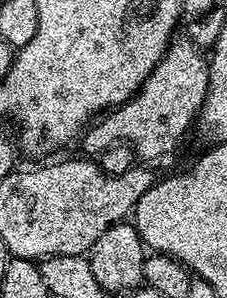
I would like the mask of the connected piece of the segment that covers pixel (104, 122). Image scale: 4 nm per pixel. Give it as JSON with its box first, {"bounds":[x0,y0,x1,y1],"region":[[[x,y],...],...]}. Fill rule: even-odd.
{"bounds":[83,39,209,162],"region":[[[188,39],[174,40],[170,44],[169,50],[165,52],[165,57],[155,67],[155,71],[145,80],[143,87],[130,101],[125,101],[106,112],[96,123],[90,124],[84,130],[83,142],[85,141],[86,154],[100,155],[112,145],[122,143],[129,146],[142,162],[161,161],[164,157],[169,157],[181,145],[181,140],[194,128],[197,114],[200,113],[205,96],[209,90],[209,63],[204,53],[198,46]]]}

